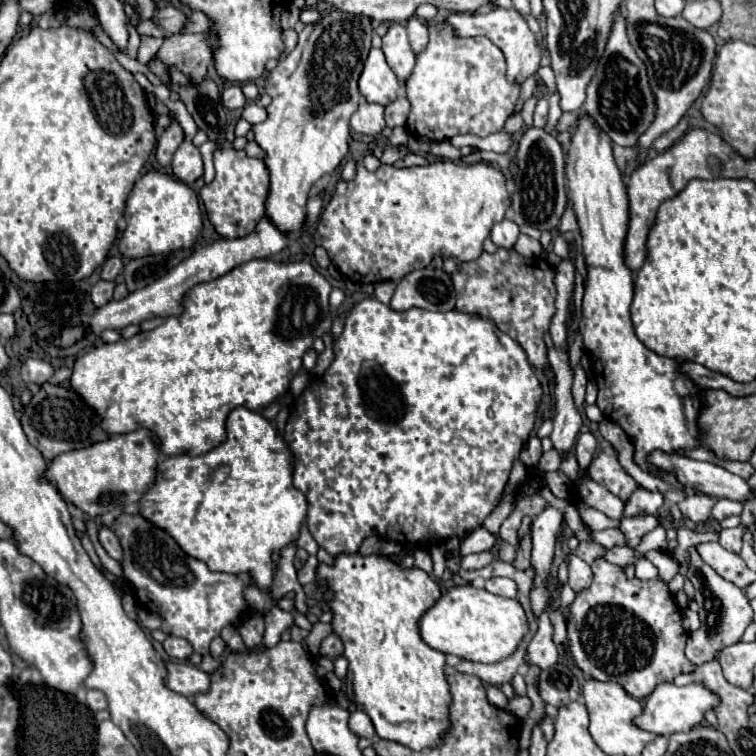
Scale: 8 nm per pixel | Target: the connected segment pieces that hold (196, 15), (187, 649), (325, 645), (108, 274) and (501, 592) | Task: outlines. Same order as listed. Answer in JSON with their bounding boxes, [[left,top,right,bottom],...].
[[184,12,212,32],[162,636,192,660],[320,632,344,658],[100,258,124,280],[486,578,518,598]]

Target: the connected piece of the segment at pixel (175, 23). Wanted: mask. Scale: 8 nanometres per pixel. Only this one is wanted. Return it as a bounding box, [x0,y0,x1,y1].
[154,8,188,34]

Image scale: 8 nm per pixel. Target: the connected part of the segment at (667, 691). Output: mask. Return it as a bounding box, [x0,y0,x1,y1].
[636,682,720,736]

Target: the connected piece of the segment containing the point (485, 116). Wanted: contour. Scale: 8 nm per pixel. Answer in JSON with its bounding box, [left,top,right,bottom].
[406,22,520,140]

